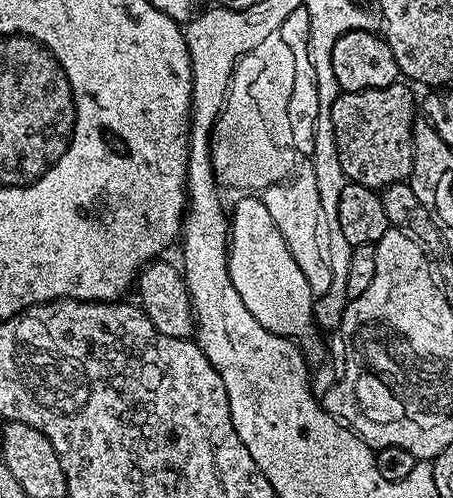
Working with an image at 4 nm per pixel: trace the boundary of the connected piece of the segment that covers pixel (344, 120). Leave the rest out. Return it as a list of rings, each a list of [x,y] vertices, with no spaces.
[[[395,83],[388,87],[356,91],[355,93],[339,92],[330,108],[332,131],[335,135],[336,151],[339,153],[340,165],[347,182],[363,185],[375,191],[381,191],[388,185],[395,185],[397,181],[406,181],[412,171],[414,148],[414,93],[409,84]]]

